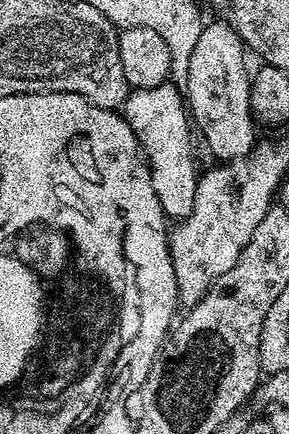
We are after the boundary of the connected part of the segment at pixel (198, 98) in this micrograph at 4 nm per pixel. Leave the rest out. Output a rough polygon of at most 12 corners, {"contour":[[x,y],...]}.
{"contour":[[224,20],[187,63],[189,113],[218,162],[255,144],[247,50]]}

